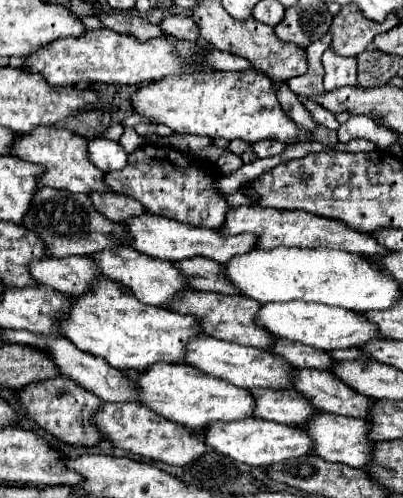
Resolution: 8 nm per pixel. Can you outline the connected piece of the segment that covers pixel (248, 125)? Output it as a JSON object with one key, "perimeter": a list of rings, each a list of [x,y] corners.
{"perimeter":[[[254,67],[244,71],[206,71],[166,77],[140,87],[132,95],[132,105],[140,115],[168,125],[176,133],[192,133],[210,139],[222,137],[228,141],[242,139],[250,145],[264,139],[274,139],[284,145],[322,141],[326,147],[334,147],[338,143],[336,131],[324,125],[316,125],[314,131],[296,125],[282,109],[274,81]]]}

